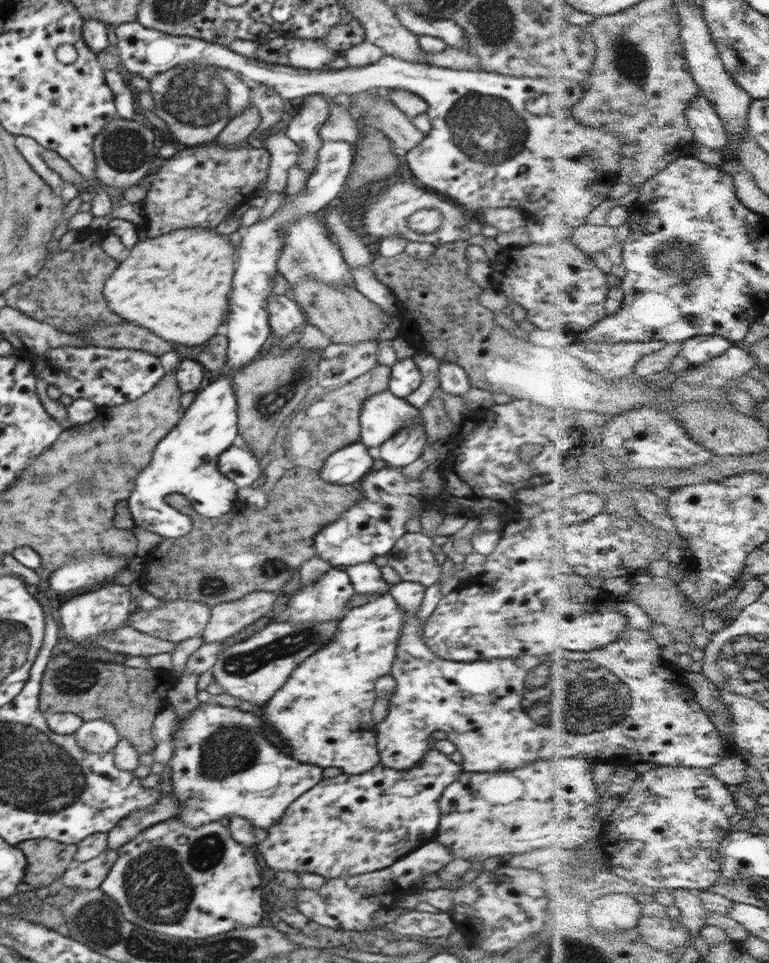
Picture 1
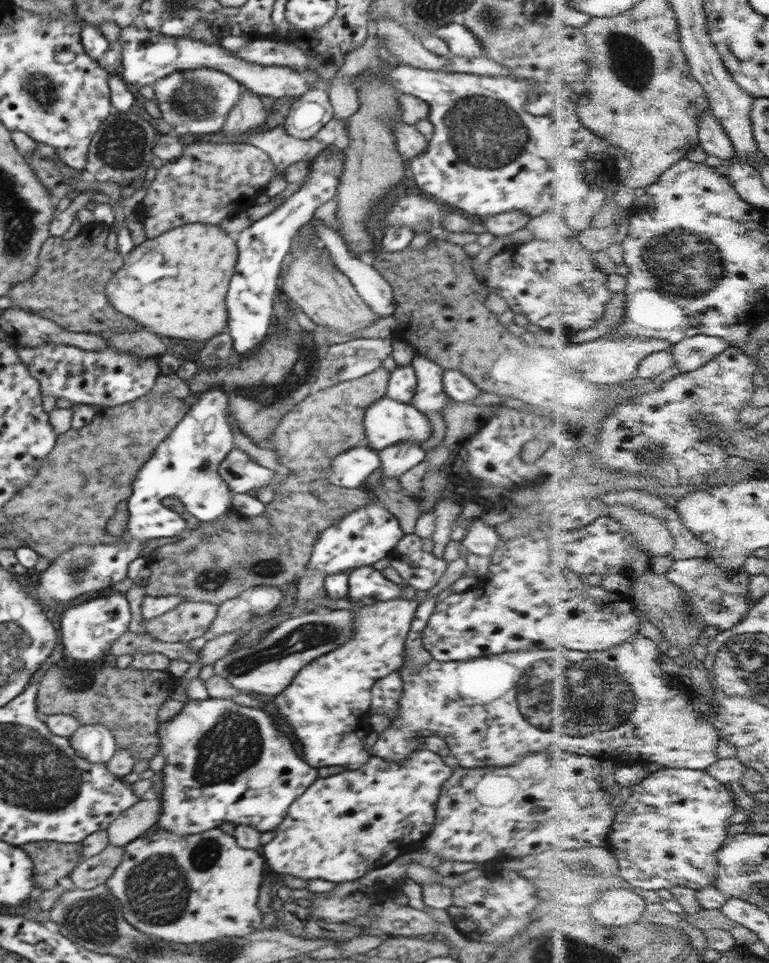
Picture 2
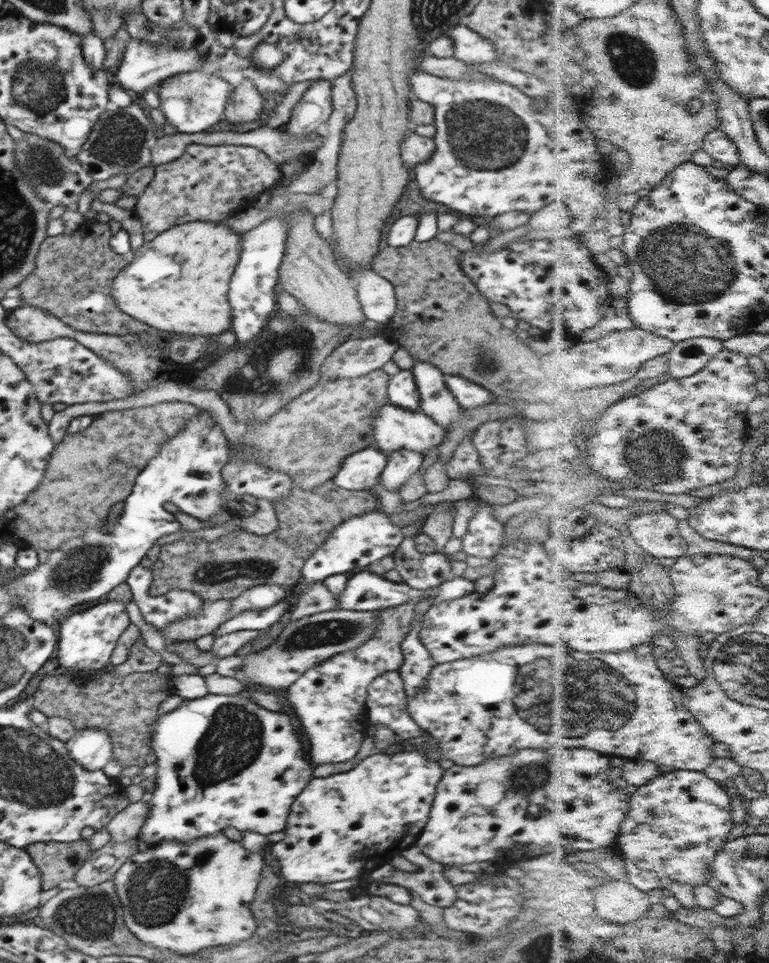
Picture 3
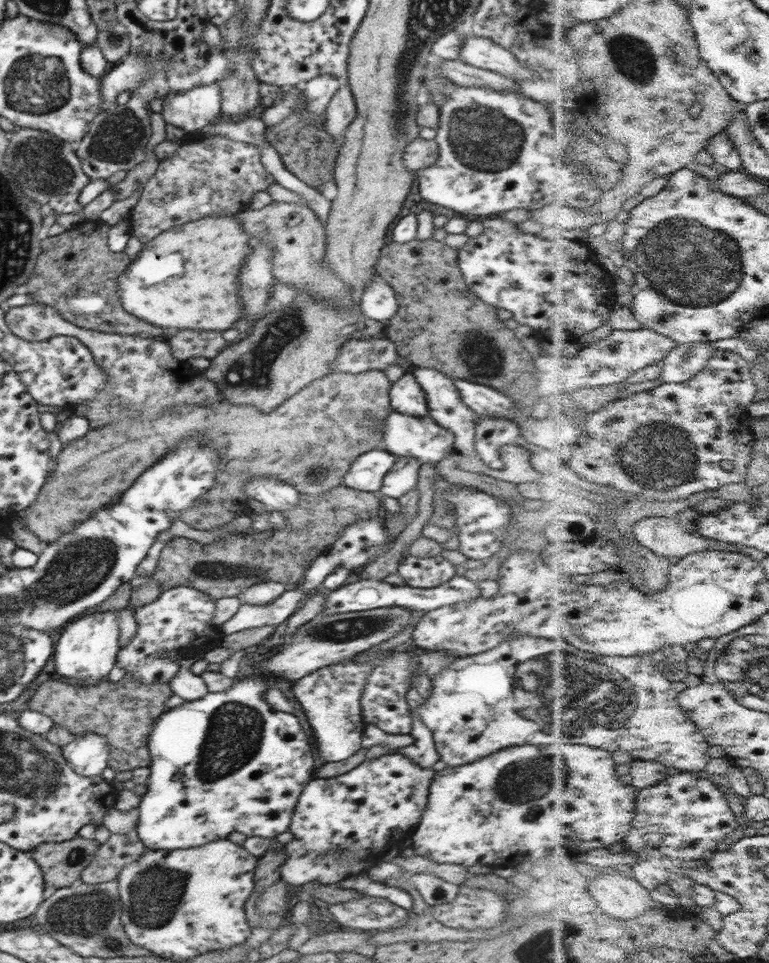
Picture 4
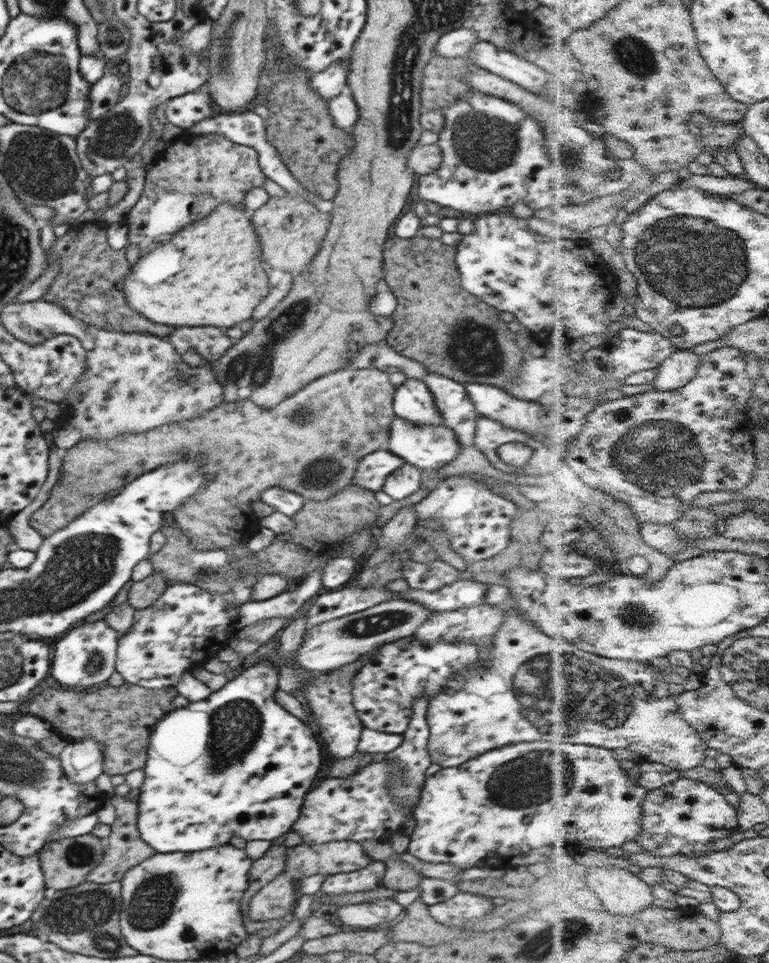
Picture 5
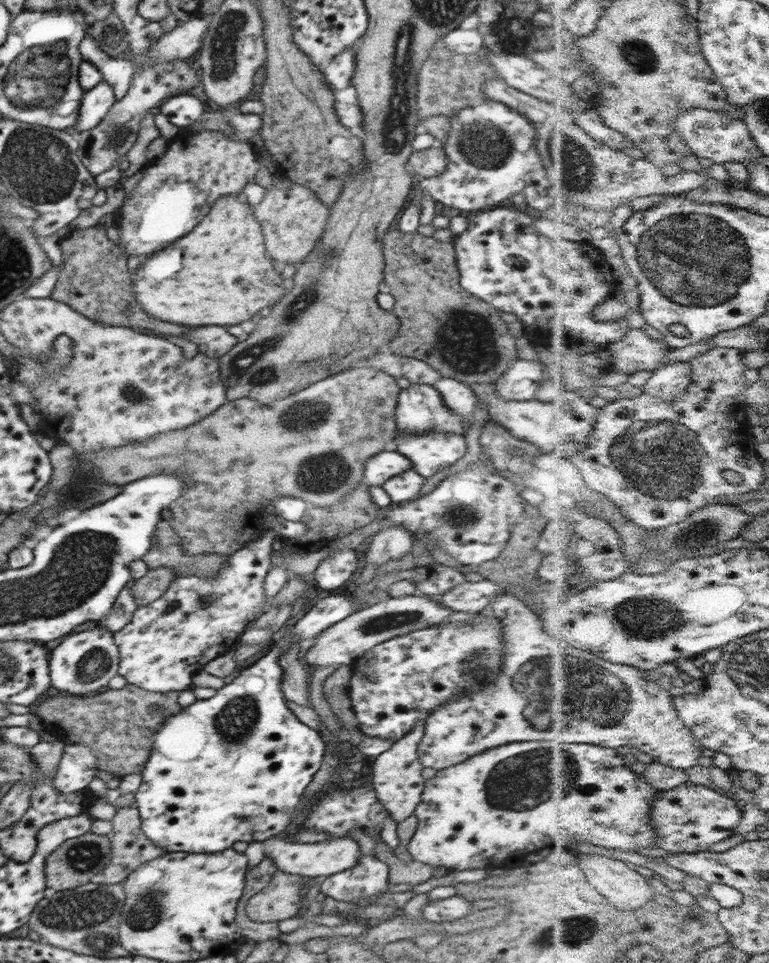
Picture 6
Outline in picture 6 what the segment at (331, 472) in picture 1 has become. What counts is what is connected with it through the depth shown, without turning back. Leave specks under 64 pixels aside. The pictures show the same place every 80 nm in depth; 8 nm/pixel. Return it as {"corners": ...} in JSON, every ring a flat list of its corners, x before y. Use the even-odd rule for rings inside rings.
{"corners":[[391,448,371,455,365,462,362,483,380,488,393,476,413,468,411,460]]}

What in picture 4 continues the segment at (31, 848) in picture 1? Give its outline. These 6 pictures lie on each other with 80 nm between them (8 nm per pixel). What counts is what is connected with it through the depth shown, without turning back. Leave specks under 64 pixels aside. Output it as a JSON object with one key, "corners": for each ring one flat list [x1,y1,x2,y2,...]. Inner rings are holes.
{"corners":[[80,836,62,842,43,842,33,848,33,859,43,872,45,888,66,888,81,879,81,872,94,862,99,845,96,839]]}

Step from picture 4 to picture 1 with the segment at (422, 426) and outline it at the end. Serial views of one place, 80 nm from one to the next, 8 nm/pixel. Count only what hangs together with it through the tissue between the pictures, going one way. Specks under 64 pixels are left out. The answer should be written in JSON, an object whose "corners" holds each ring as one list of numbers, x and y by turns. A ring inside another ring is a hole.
{"corners":[[383,390,363,402,359,423,360,441,367,447,377,449,397,432,413,424,423,425,421,412,406,399]]}

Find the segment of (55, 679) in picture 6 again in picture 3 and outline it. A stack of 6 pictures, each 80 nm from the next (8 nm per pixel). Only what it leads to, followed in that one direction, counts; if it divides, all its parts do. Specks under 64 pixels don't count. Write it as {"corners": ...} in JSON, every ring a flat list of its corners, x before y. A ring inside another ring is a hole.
{"corners":[[103,599,100,604,89,605,80,612,72,612,64,620,58,632,58,662,65,672,74,670,85,670,86,672,98,672,111,667,111,656,113,655,116,642,122,633,131,624,128,613,126,613,126,602,108,601]]}

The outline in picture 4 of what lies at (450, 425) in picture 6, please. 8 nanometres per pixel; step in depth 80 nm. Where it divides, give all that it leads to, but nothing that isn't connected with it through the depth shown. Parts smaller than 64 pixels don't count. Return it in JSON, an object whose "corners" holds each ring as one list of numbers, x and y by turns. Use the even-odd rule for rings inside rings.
{"corners":[[407,372,390,387,391,408,408,416,429,416,426,393,412,372]]}

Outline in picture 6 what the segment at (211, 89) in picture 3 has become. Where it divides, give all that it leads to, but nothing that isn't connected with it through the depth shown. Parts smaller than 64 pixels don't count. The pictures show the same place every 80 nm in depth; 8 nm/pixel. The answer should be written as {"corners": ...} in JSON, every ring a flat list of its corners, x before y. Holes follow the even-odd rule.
{"corners":[[179,94,163,100,157,112,164,113,168,120,176,126,190,126,207,110,206,102,194,95]]}

